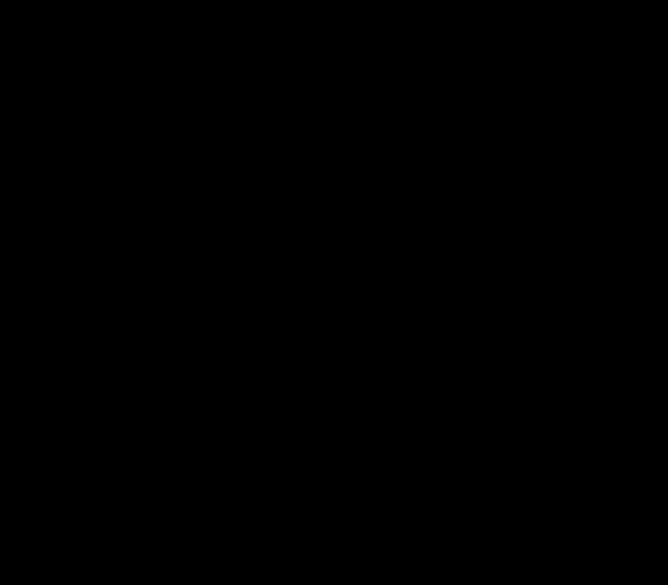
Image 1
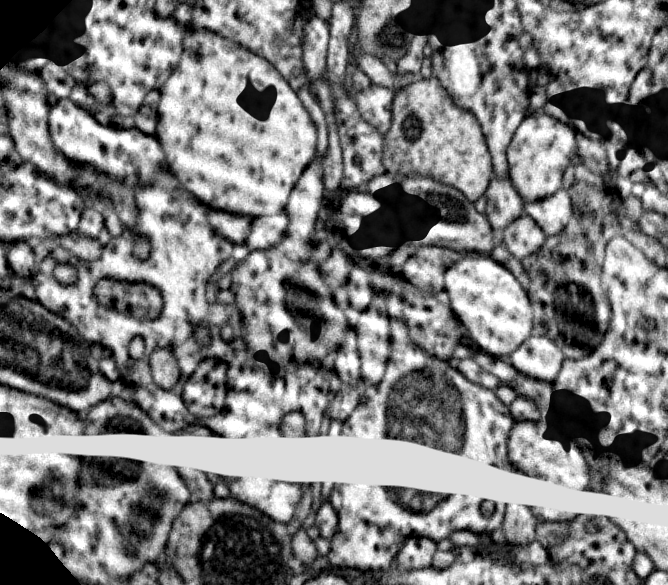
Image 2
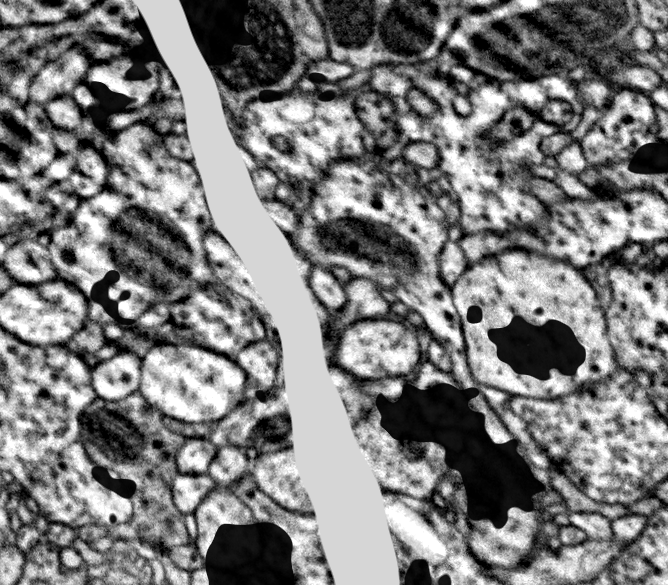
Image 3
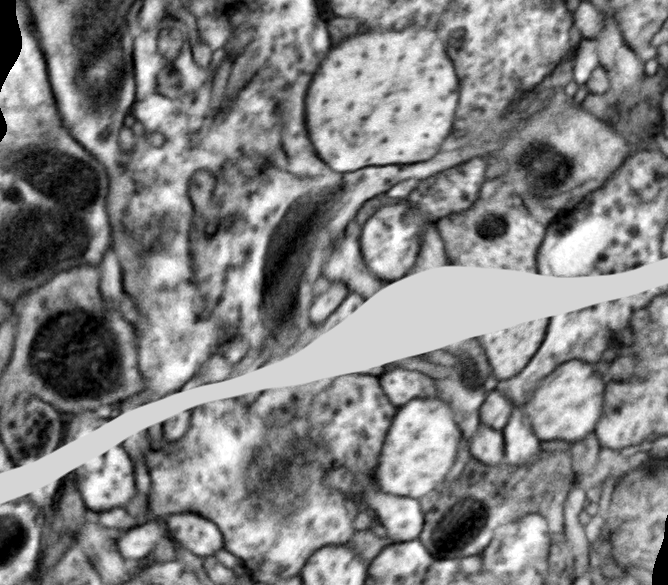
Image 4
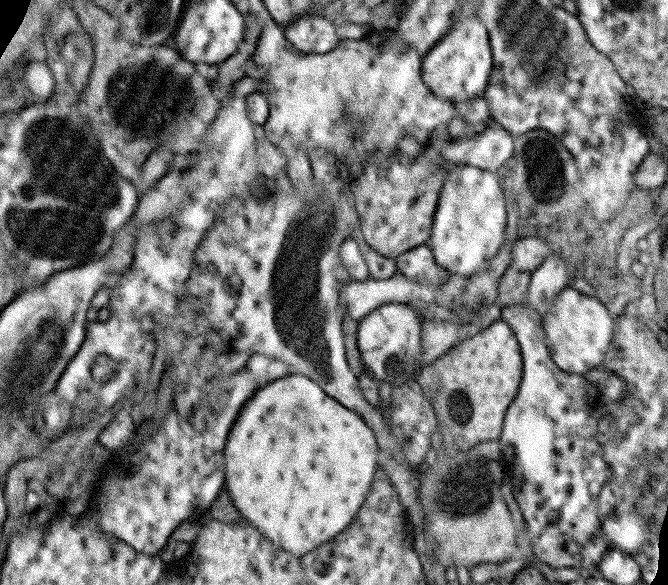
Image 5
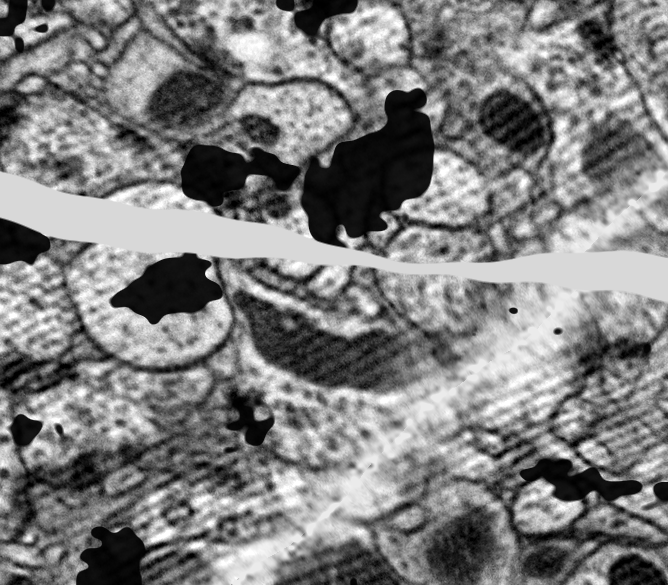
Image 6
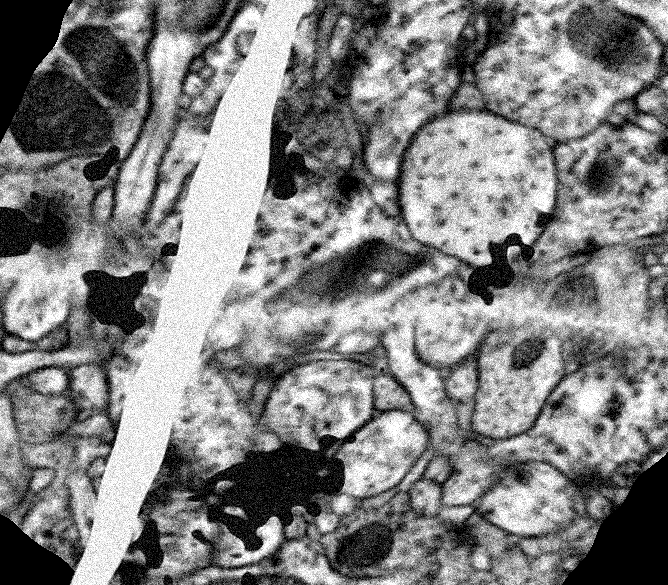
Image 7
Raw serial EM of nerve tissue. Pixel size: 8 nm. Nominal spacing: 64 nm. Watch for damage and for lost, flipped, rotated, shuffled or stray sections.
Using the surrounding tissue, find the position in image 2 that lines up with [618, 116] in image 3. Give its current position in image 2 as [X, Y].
[21, 226]

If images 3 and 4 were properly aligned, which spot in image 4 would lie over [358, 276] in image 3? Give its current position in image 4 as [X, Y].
[317, 268]

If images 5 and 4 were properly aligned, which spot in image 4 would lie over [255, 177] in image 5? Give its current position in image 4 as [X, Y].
[207, 347]

